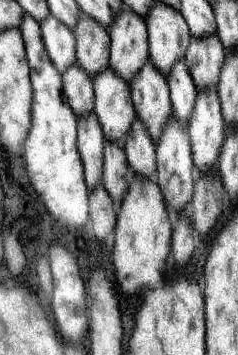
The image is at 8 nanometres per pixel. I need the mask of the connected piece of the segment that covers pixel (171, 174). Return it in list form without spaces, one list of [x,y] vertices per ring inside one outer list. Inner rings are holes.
[[[173,116],[166,123],[162,136],[156,141],[155,159],[156,176],[154,179],[162,191],[168,211],[173,217],[176,213],[190,208],[196,176],[196,166],[192,158],[189,134],[186,132],[186,127],[183,127]]]

